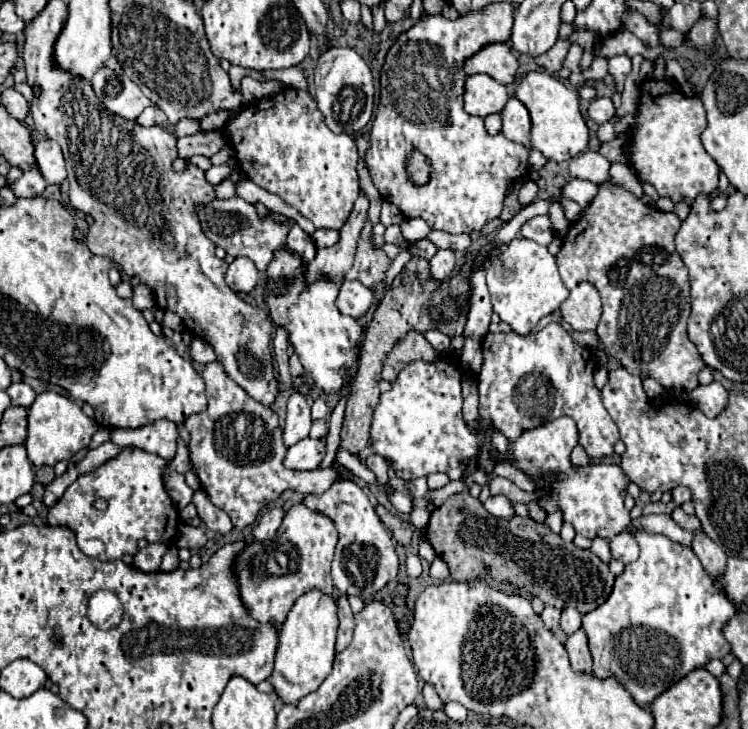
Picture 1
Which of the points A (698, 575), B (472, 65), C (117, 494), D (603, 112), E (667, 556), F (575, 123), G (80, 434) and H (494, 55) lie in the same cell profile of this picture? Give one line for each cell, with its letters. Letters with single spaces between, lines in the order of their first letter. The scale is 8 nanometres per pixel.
A E
B H
C
D
F
G

